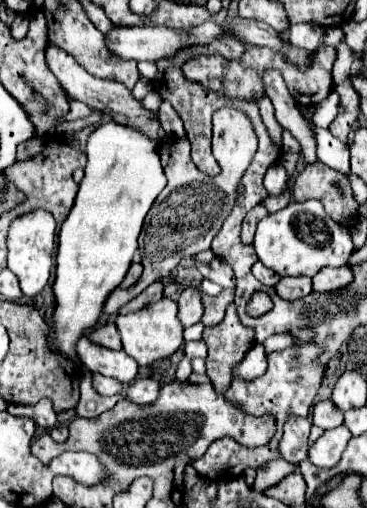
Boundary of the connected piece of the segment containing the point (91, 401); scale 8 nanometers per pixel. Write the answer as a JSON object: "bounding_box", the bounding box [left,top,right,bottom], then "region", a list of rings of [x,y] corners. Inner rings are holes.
{"bounding_box":[75,371,124,419],"region":[[[83,371],[83,377],[81,377],[81,399],[79,399],[77,407],[75,407],[75,411],[77,411],[79,417],[95,419],[101,413],[113,409],[123,397],[124,392],[107,397],[97,395],[95,389],[91,387],[91,371]]]}

